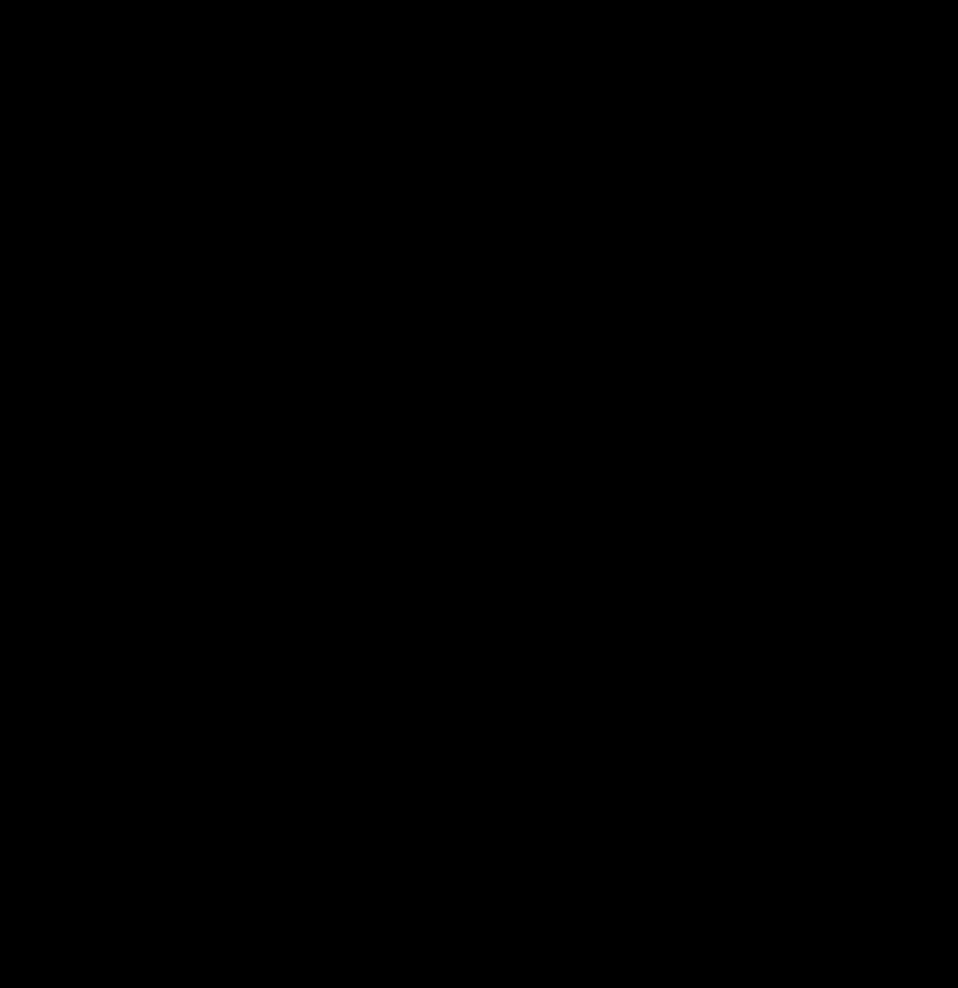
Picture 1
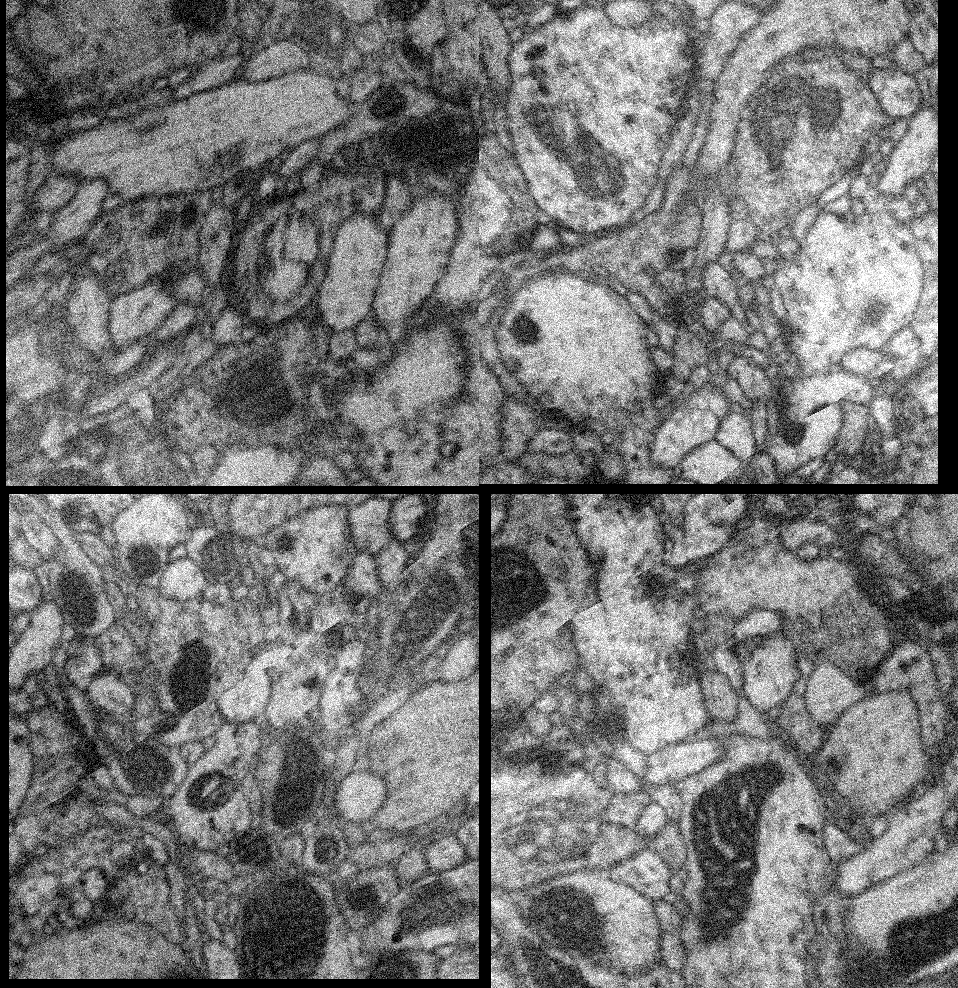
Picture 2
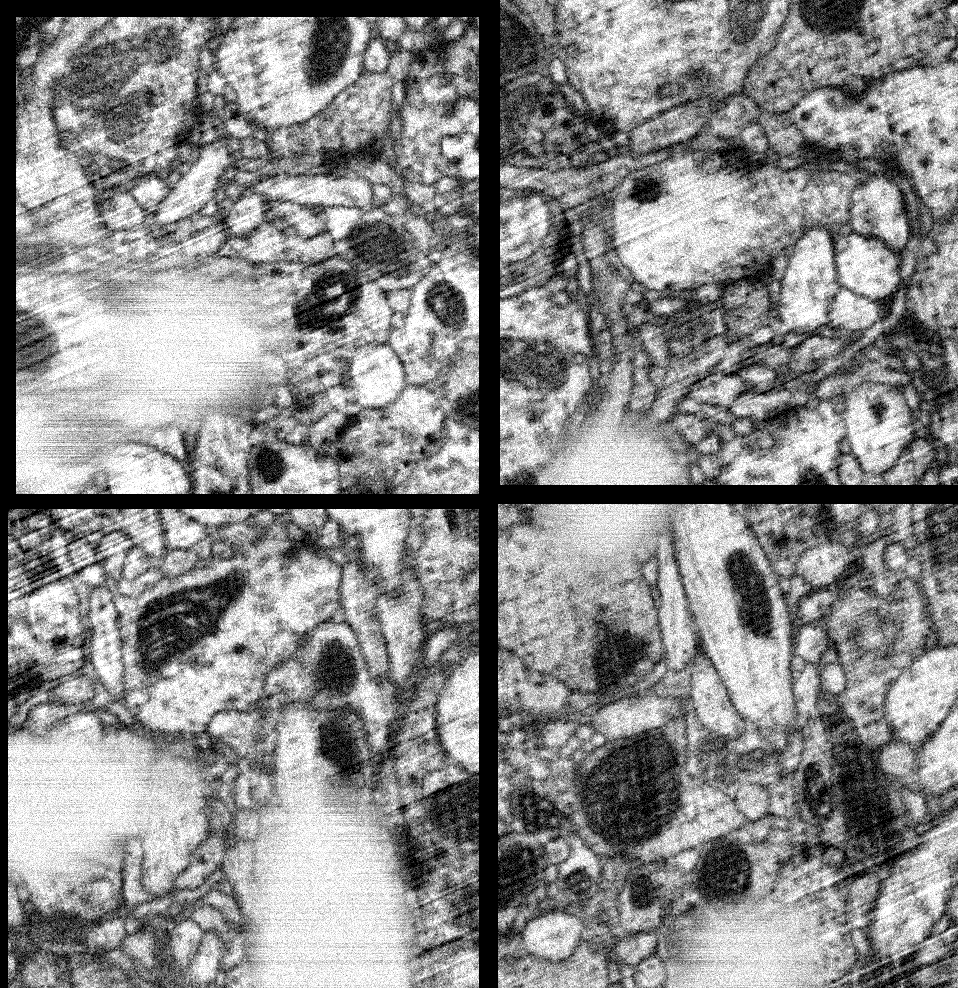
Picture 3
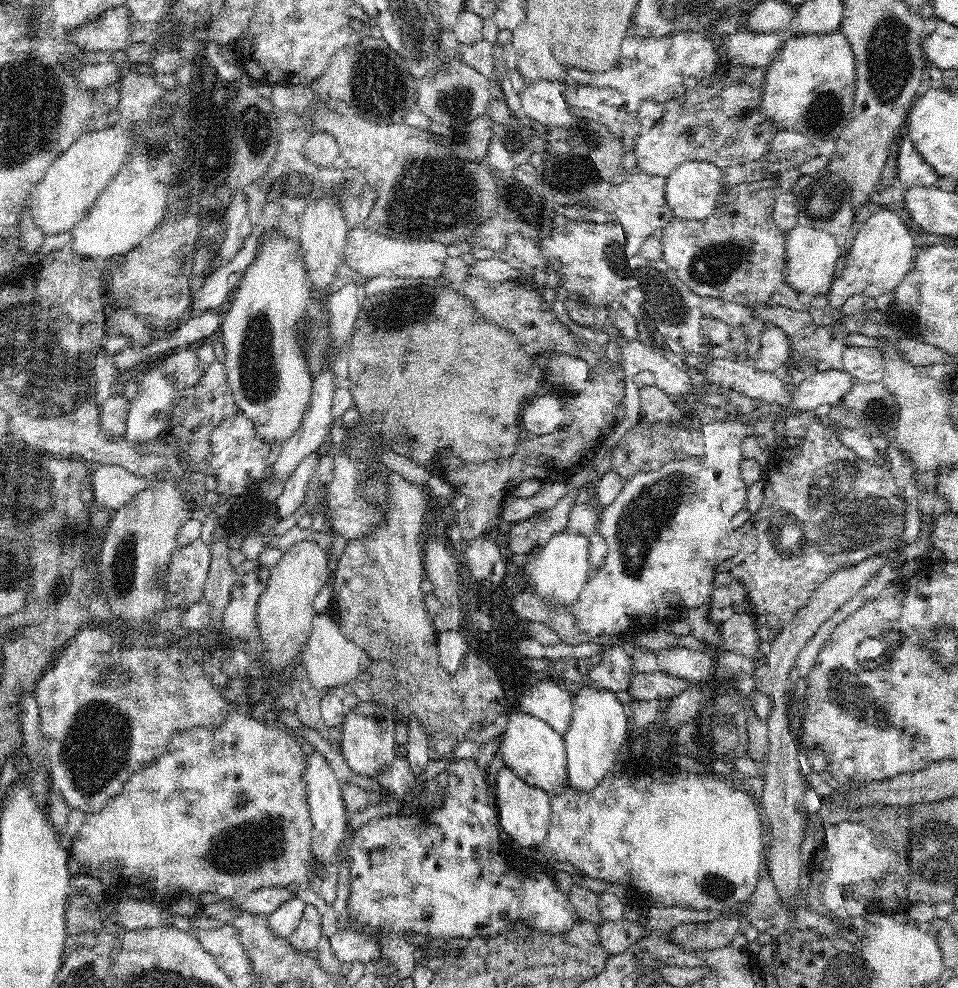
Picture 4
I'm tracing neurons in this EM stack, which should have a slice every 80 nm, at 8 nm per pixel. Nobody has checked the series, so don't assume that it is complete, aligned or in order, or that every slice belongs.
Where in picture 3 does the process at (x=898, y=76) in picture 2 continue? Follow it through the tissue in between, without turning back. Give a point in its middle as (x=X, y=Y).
(x=149, y=191)

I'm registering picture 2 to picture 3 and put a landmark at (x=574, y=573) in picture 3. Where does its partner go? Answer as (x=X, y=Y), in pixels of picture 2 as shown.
(x=139, y=17)

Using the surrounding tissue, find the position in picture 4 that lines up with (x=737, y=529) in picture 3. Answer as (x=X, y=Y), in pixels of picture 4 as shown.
(x=253, y=417)

